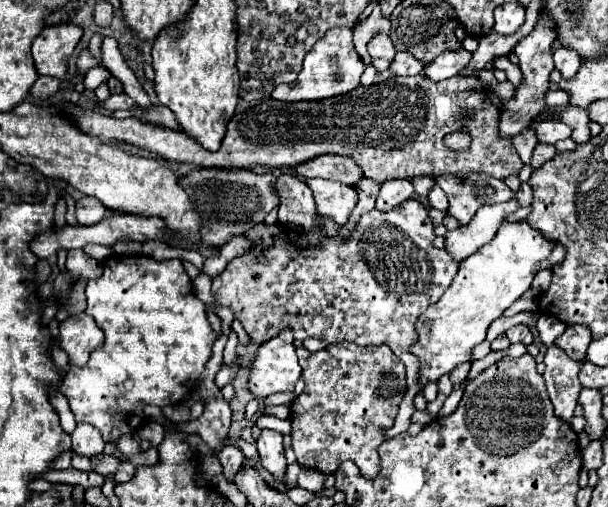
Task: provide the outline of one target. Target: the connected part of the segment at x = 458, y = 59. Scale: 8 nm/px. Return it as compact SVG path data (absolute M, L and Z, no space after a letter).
M458 49L458 51L444 51L442 55L438 55L438 59L434 59L432 63L426 63L422 69L422 75L432 79L432 81L442 81L442 79L450 79L454 75L458 75L470 61L472 53L468 53L466 49Z

